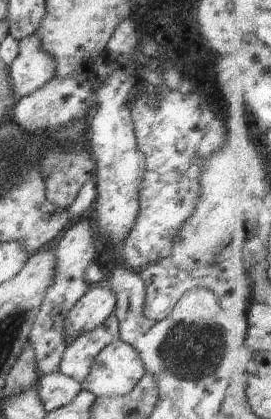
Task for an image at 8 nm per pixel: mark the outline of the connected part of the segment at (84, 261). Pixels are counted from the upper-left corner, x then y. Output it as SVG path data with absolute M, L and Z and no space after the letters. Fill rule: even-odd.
M78 219L62 235L56 251L56 265L54 265L54 279L52 285L46 291L44 303L40 307L40 313L34 321L32 331L30 331L30 345L35 351L35 360L40 374L49 374L59 371L62 354L66 349L66 333L64 333L64 319L68 312L76 305L89 289L89 283L84 281L84 271L86 267L96 260L96 245L94 241L98 237L93 232L88 219Z

